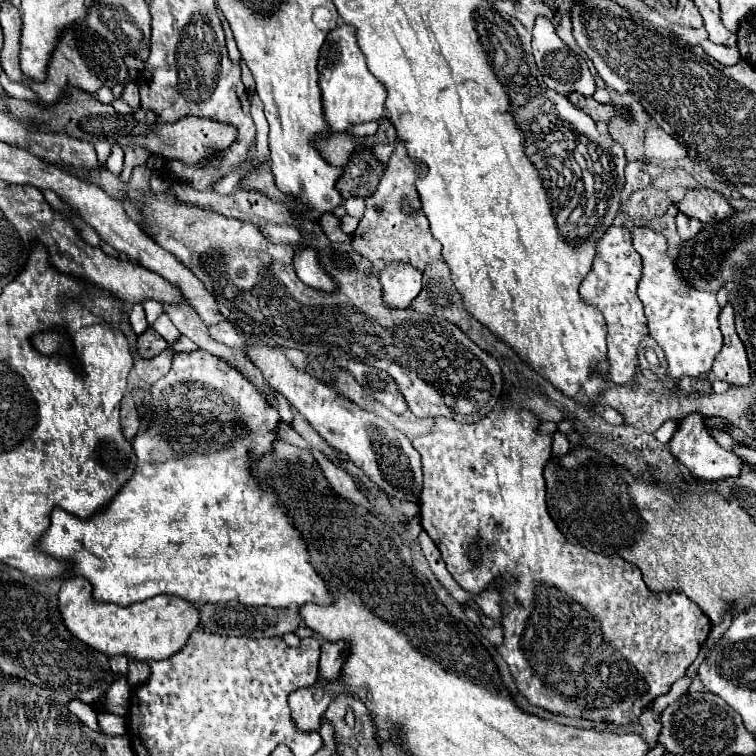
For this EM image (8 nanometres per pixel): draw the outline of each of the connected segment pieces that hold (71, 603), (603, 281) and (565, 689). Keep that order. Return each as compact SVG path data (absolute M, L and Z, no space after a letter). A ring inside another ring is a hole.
M67 577L59 591L59 611L67 629L89 647L107 655L127 655L129 659L151 661L167 659L187 645L189 635L199 625L201 609L175 595L159 595L127 607L99 603L93 599L93 587L87 579Z
M609 227L609 231L597 239L597 253L593 267L579 287L583 303L597 307L607 325L607 347L609 347L609 371L603 379L611 385L627 385L639 373L639 347L649 335L647 319L643 317L643 305L637 297L637 281L641 277L641 257L631 247L631 233L627 227Z
M505 397L505 401L499 401L499 405L487 417L483 417L477 423L455 423L453 419L437 417L431 433L413 437L413 447L419 451L421 463L423 463L423 489L421 489L421 497L419 497L421 525L431 535L435 545L439 547L441 557L447 563L447 569L453 575L453 579L469 595L473 595L473 597L481 595L487 587L491 587L491 583L495 579L503 577L503 583L499 587L499 593L503 597L503 603L501 603L501 607L503 607L503 617L501 617L503 643L497 645L497 653L509 665L509 671L511 671L511 675L515 679L517 691L531 705L543 707L543 709L547 709L551 713L565 715L565 717L581 717L581 719L591 719L591 721L605 721L605 723L613 723L613 725L635 725L639 721L643 709L656 697L663 695L663 693L669 693L671 685L679 677L685 675L687 667L695 661L695 657L697 657L697 653L701 649L701 643L705 643L705 639L707 639L707 635L711 631L711 621L707 619L707 615L703 615L699 605L695 605L683 593L677 593L677 591L653 593L645 585L639 567L635 567L633 563L627 563L625 559L621 559L617 555L609 557L609 555L603 555L603 553L589 551L583 545L573 545L567 539L563 539L563 533L555 527L555 521L551 519L551 515L547 511L547 503L545 503L543 467L545 467L547 459L551 457L553 437L539 433L537 431L539 425L541 425L541 421L537 419L535 413L531 413L529 409L523 409L519 405L513 405L509 401L509 397ZM475 543L479 543L479 557L473 561L473 559L469 559L469 551L471 551L471 545L475 545ZM599 681L613 681L613 685L605 685L605 689L599 689Z

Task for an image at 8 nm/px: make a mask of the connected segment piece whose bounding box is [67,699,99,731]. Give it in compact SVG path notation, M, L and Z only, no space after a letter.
M77 699L77 701L69 701L67 707L69 707L69 711L73 711L81 721L85 721L85 725L89 725L89 727L95 729L95 731L99 731L97 721L95 721L97 711L95 711L93 705L83 705L83 703Z

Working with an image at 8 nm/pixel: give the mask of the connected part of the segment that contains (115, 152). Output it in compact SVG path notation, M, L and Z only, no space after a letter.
M119 145L111 147L111 155L107 159L107 169L115 169L115 173L121 173L123 167L123 149Z

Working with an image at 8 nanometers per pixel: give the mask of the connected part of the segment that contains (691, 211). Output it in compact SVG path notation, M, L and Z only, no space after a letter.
M691 189L685 193L683 201L677 201L675 205L681 213L691 215L691 219L699 219L701 223L723 221L735 213L729 201L711 189Z

